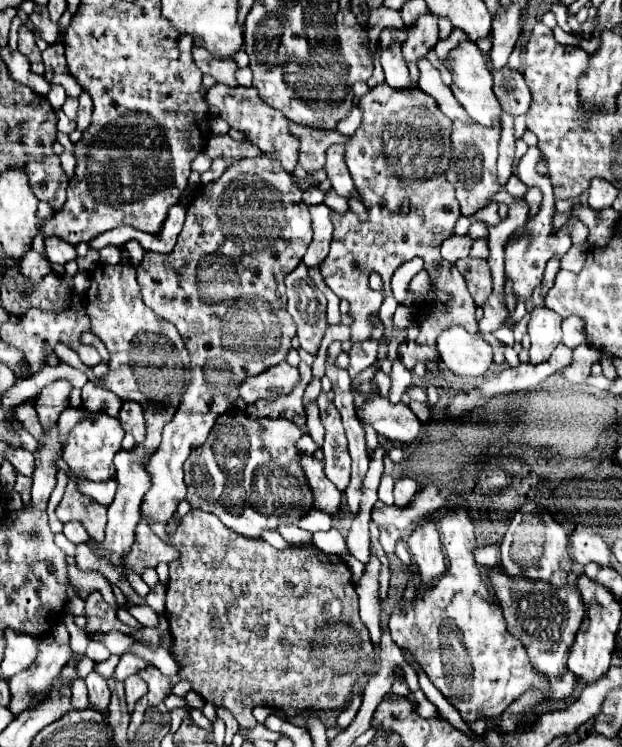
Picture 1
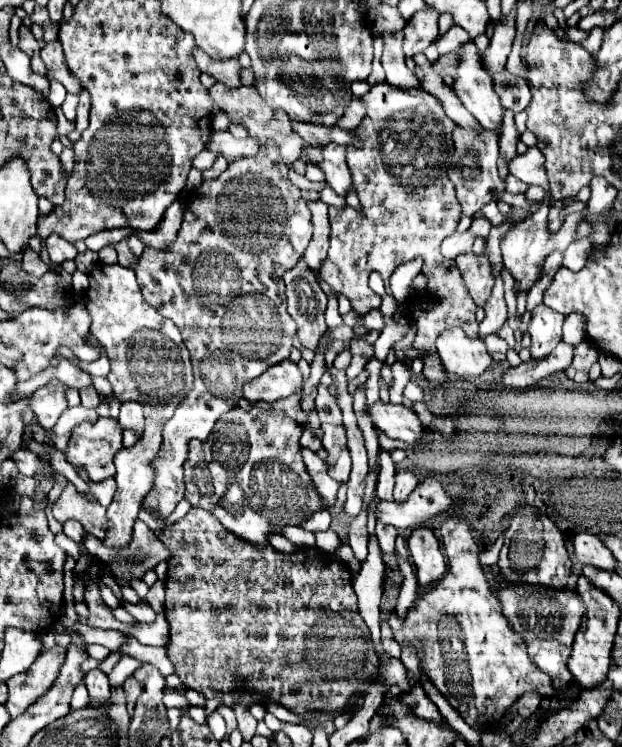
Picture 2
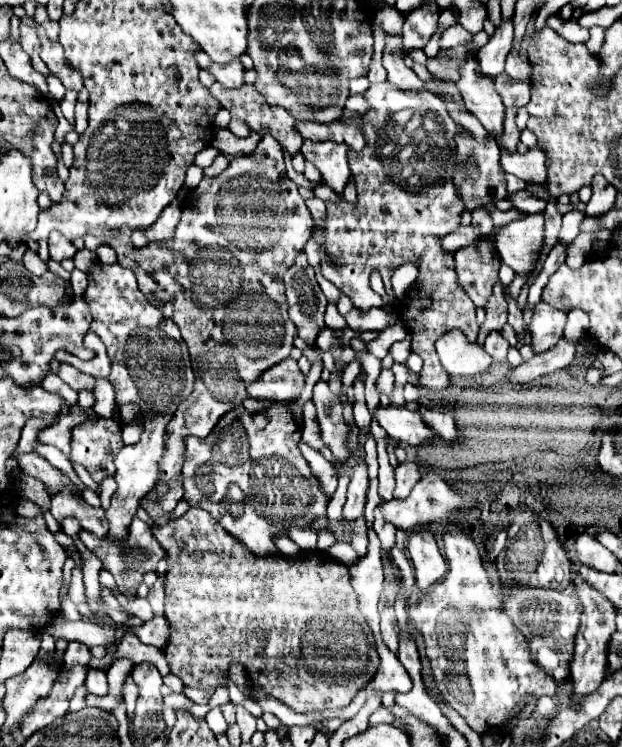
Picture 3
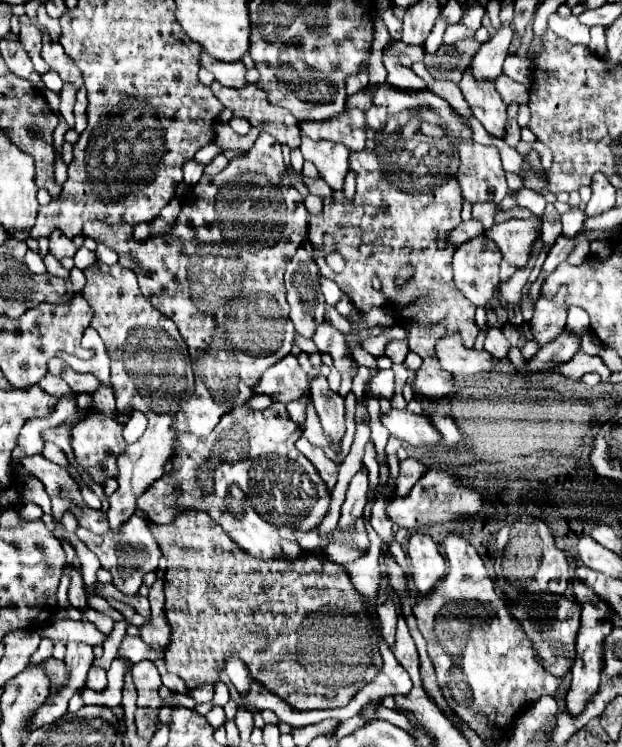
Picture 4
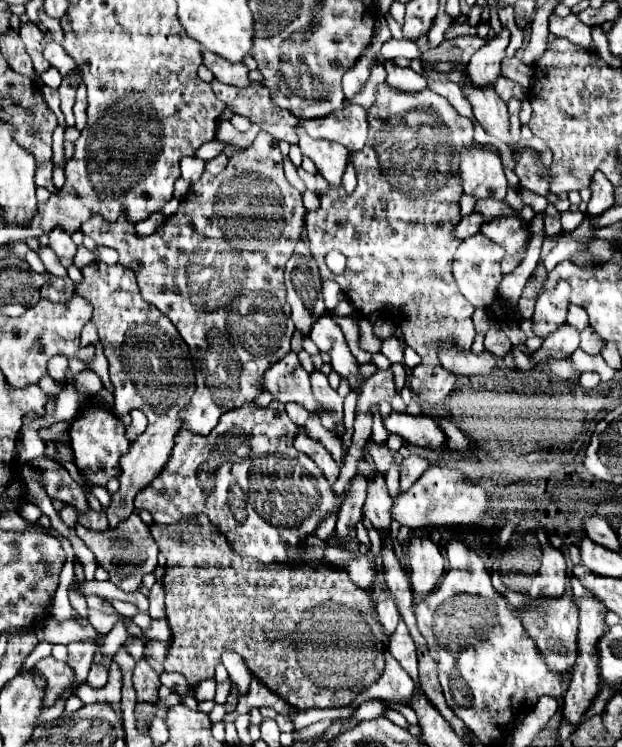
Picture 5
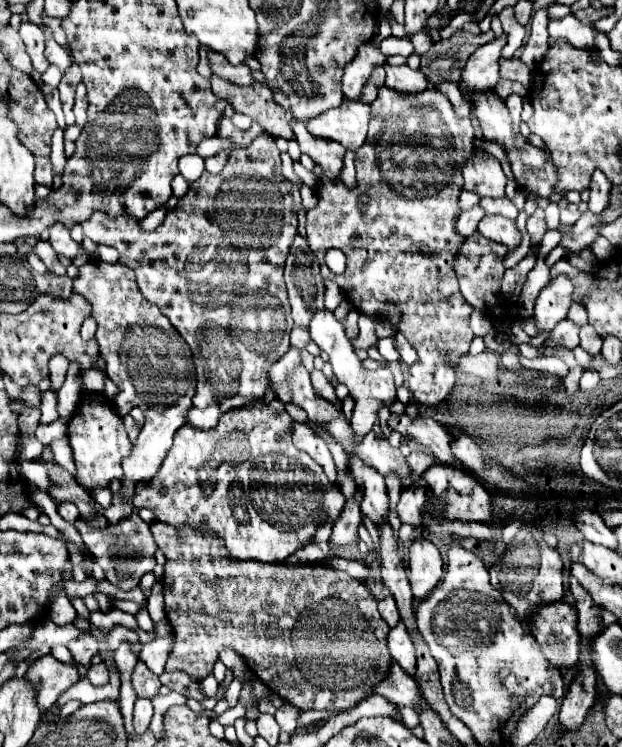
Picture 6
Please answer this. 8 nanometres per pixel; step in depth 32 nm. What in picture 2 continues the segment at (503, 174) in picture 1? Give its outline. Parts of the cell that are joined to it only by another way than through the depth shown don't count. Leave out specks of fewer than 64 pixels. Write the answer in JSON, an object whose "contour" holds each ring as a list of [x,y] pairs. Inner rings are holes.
{"contour":[[[506,110],[504,112],[504,120],[502,120],[502,132],[500,132],[500,160],[498,160],[502,178],[506,178],[506,174],[508,174],[506,160],[516,154],[518,138],[520,138],[520,134],[518,134],[516,124],[514,124],[514,112]]]}

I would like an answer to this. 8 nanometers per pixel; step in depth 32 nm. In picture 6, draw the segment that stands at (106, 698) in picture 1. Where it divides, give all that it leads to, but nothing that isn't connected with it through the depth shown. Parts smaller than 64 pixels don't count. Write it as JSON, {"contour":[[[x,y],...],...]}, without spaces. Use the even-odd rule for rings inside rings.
{"contour":[[[104,662],[88,668],[88,680],[90,680],[94,686],[104,686],[104,684],[108,684],[108,676],[110,676],[110,672],[108,672],[108,668],[106,668]]]}

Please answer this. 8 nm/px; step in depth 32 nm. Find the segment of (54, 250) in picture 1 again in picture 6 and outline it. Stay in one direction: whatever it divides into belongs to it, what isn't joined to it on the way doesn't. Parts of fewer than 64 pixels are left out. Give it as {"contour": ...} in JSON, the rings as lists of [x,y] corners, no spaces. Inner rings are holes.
{"contour":[[[54,224],[50,228],[50,244],[56,250],[56,254],[64,254],[70,260],[76,258],[78,250],[80,250],[80,244],[72,240],[70,230],[64,228],[64,224]]]}

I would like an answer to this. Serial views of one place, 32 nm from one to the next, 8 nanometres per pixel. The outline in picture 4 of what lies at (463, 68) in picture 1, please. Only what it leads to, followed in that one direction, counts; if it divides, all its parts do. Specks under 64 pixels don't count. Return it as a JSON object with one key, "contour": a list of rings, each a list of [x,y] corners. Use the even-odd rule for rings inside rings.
{"contour":[[[470,68],[464,72],[462,80],[458,82],[466,102],[470,104],[474,116],[482,122],[486,132],[496,138],[506,136],[506,104],[502,102],[500,94],[494,90],[494,82],[476,82],[470,74]]]}

